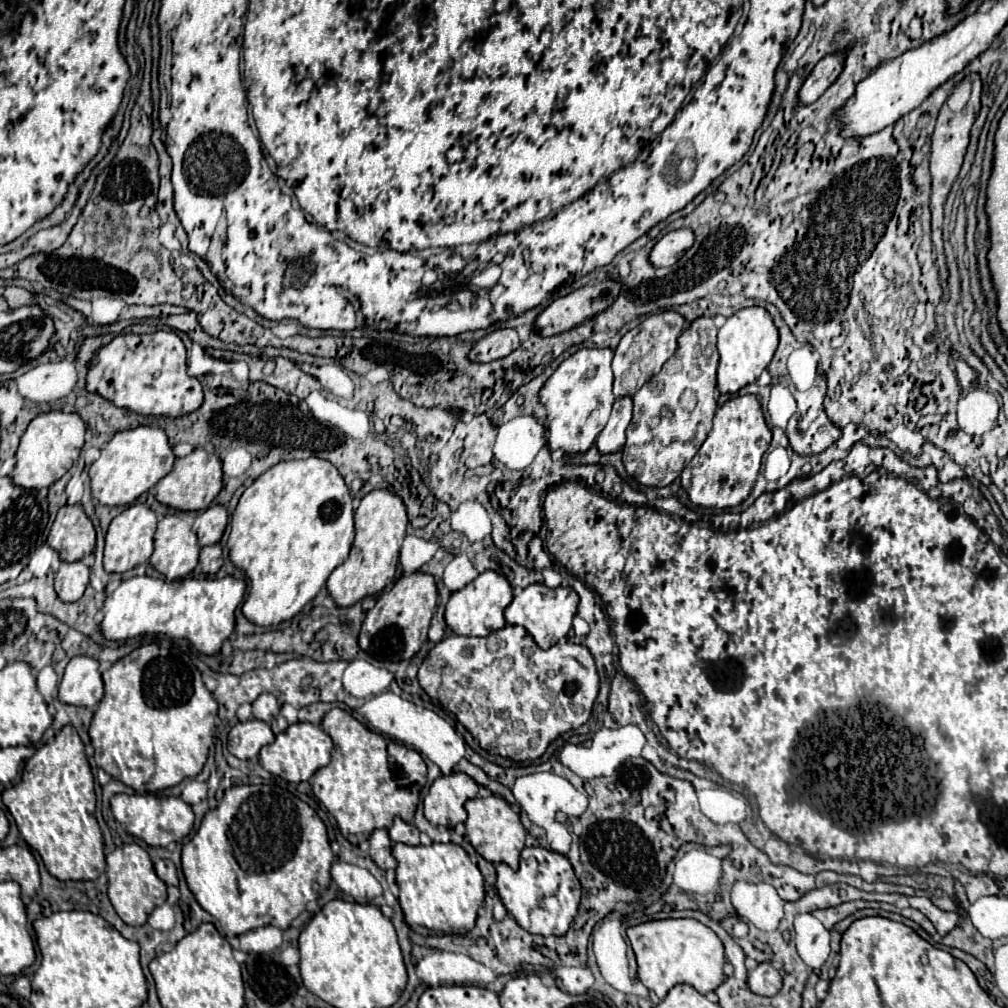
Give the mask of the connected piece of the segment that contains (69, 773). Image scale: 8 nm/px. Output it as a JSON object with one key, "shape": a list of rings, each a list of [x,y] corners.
{"shape":[[[73,725],[63,727],[51,743],[45,743],[41,749],[35,751],[35,755],[23,767],[21,781],[3,791],[3,803],[13,815],[25,843],[41,855],[47,871],[53,877],[61,881],[85,881],[97,879],[105,871],[103,835],[95,819],[95,781],[83,751],[83,741]]]}

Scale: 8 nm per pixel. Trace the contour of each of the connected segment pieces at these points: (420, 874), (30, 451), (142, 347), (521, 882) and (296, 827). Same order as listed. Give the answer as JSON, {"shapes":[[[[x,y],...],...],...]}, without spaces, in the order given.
{"shapes":[[[[455,843],[425,845],[393,845],[397,859],[397,885],[403,921],[419,933],[419,929],[437,933],[467,933],[475,927],[477,911],[483,905],[485,889],[479,867],[469,859],[463,847]]],[[[49,411],[49,413],[37,415],[29,423],[25,435],[21,437],[21,443],[17,449],[17,465],[13,471],[13,483],[27,489],[51,487],[77,463],[83,447],[85,429],[87,427],[77,413]]],[[[173,331],[115,335],[87,363],[87,391],[141,415],[179,417],[195,411],[203,401],[201,383],[187,375],[185,345]]],[[[525,847],[521,851],[521,867],[517,871],[505,863],[499,863],[497,891],[515,921],[525,931],[539,935],[565,935],[573,917],[577,915],[581,897],[581,887],[569,859],[545,847]]],[[[233,785],[233,787],[229,787],[225,791],[221,803],[215,809],[205,813],[205,817],[203,817],[199,829],[195,831],[195,835],[191,837],[191,841],[183,845],[183,875],[185,875],[185,881],[187,881],[189,889],[191,889],[191,893],[197,899],[197,903],[221,923],[225,935],[243,935],[243,933],[247,933],[251,929],[265,927],[265,925],[275,925],[279,929],[287,929],[291,925],[291,921],[301,911],[305,911],[307,897],[303,895],[303,891],[311,889],[311,891],[319,893],[331,881],[329,869],[331,869],[331,863],[335,861],[335,855],[333,855],[333,851],[329,847],[329,839],[325,837],[325,833],[327,833],[325,831],[325,823],[319,819],[315,809],[311,809],[307,803],[303,803],[299,797],[295,797],[291,791],[281,789],[277,785]]]]}

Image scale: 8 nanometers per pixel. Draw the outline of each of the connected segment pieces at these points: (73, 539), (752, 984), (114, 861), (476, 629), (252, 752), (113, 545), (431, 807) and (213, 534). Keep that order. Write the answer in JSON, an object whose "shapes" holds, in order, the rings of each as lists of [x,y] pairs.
{"shapes":[[[[79,503],[59,509],[47,543],[59,553],[63,561],[79,561],[93,553],[95,527]]],[[[765,961],[765,963],[759,963],[753,971],[749,971],[747,985],[757,995],[773,997],[781,991],[783,979],[781,979],[781,973],[769,961]]],[[[125,843],[121,847],[115,847],[106,856],[105,873],[108,878],[107,895],[117,915],[127,925],[143,925],[149,913],[167,899],[167,885],[157,877],[147,851],[137,843]]],[[[485,571],[467,587],[451,595],[445,609],[445,621],[453,629],[453,633],[487,637],[491,631],[505,627],[503,611],[511,603],[511,599],[513,599],[513,587],[509,585],[509,581],[505,581],[505,577],[501,577],[501,573],[497,571]]],[[[249,719],[245,723],[237,723],[229,731],[229,751],[239,759],[253,759],[259,755],[261,747],[273,743],[273,739],[275,735],[267,723]]],[[[133,503],[129,505],[123,513],[119,513],[111,525],[109,531],[105,535],[105,557],[103,557],[103,565],[107,571],[129,571],[137,565],[147,565],[149,557],[153,553],[153,533],[155,533],[155,525],[157,525],[157,517],[155,513],[141,505],[141,503]]],[[[451,773],[449,777],[441,775],[433,781],[429,793],[423,799],[425,805],[425,817],[429,823],[433,825],[445,825],[445,827],[455,827],[457,823],[463,823],[467,819],[467,811],[465,811],[465,801],[473,799],[477,795],[477,783],[465,775],[465,773]]],[[[211,505],[195,519],[193,525],[201,547],[219,543],[219,539],[225,533],[225,527],[227,527],[227,511],[223,505]]]]}

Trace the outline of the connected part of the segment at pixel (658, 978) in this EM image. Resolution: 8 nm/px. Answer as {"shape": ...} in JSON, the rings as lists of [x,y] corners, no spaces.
{"shape":[[[653,919],[627,929],[627,937],[637,957],[639,981],[659,999],[677,983],[687,983],[699,993],[715,991],[725,979],[725,953],[719,937],[697,919]]]}

